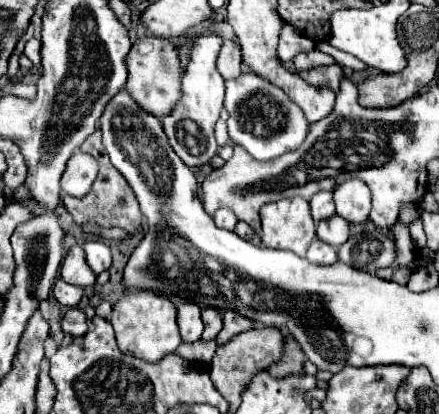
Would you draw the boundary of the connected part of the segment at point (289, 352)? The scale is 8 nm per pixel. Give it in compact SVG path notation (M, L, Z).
M285 335L285 345L283 345L283 355L279 361L275 361L269 369L271 377L289 377L289 375L297 375L297 377L305 377L305 353L301 351L301 347L297 345L297 341L291 335Z

